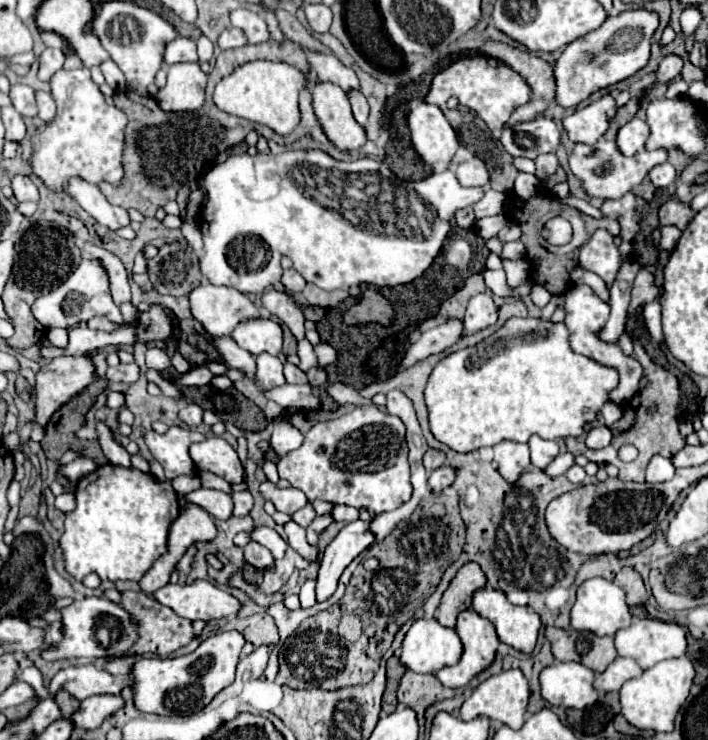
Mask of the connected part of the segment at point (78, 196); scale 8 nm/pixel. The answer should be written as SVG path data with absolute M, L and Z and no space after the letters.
M73 178L67 186L67 192L73 200L79 202L79 206L85 212L89 212L99 224L107 226L109 230L119 230L131 224L127 210L115 204L109 204L109 200L101 194L99 186L91 186L89 182L83 182L81 178Z

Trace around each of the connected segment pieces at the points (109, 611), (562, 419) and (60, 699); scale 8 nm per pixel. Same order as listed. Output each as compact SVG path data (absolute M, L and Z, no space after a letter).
M89 596L81 602L75 600L67 608L61 610L63 614L63 642L59 646L53 646L43 652L45 660L57 660L57 658L109 658L109 656L121 656L137 642L137 622L133 616L121 606L107 598Z
M509 318L487 340L443 358L431 372L425 388L433 436L455 452L473 452L481 446L495 446L501 440L527 442L533 434L543 440L581 436L583 426L593 422L603 404L611 400L609 394L619 384L619 372L587 356L575 354L569 346L569 336L571 332L565 322L555 324L543 318Z
M59 692L59 694L55 696L55 702L57 702L59 708L63 710L63 716L65 716L65 718L71 716L71 714L77 710L77 706L79 706L77 700L73 700L69 694L63 694L63 692Z

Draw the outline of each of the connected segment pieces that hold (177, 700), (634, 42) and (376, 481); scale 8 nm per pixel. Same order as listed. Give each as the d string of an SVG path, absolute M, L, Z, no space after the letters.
M231 630L231 632L221 632L209 636L195 652L179 656L179 658L139 658L133 668L131 668L131 678L133 678L133 702L135 708L141 712L149 714L159 714L159 716L187 716L193 712L203 710L225 686L229 686L235 680L235 666L239 662L241 648L245 644L245 638Z
M627 10L619 16L609 16L599 30L585 34L583 38L565 46L563 54L557 58L555 76L555 98L553 102L561 108L575 108L579 102L587 100L593 92L617 84L637 70L641 70L649 60L649 46L653 32L659 24L659 16L647 10Z
M375 404L357 406L353 412L337 420L315 424L305 434L303 444L277 462L277 470L279 470L279 478L303 490L309 500L329 500L333 504L345 504L357 510L367 508L367 512L373 516L399 508L411 498L411 490L413 490L409 482L405 426L397 416L379 410Z

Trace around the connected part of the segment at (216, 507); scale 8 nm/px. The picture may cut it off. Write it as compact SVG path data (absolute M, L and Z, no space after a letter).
M199 488L193 490L189 494L179 494L179 506L181 510L185 510L187 506L201 506L207 514L211 514L213 518L225 520L231 516L233 512L233 500L229 494L219 492L219 490L207 490L207 488Z

